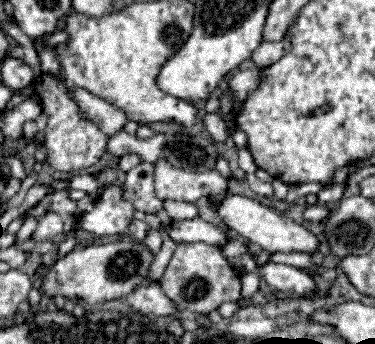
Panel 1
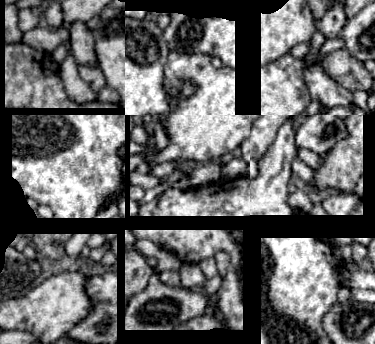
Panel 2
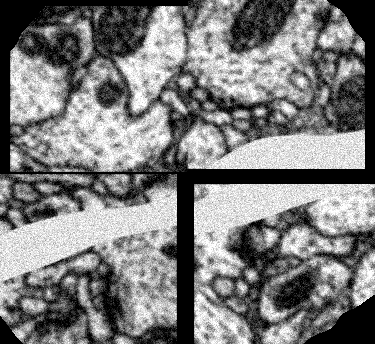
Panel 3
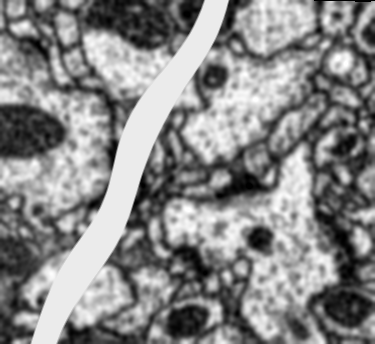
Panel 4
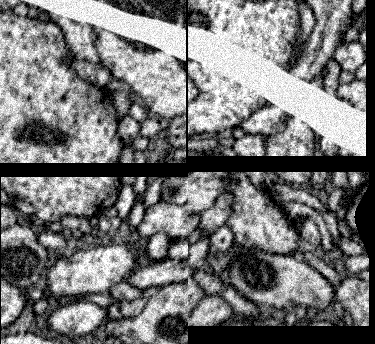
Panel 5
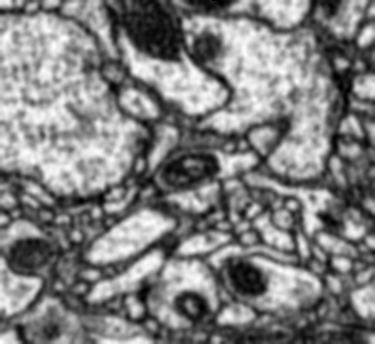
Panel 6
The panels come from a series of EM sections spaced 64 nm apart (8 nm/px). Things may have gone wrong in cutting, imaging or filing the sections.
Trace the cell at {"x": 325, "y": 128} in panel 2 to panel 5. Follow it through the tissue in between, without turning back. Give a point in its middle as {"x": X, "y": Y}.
{"x": 252, "y": 147}

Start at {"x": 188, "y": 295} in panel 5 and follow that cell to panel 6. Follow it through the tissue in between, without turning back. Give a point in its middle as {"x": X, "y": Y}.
{"x": 186, "y": 295}

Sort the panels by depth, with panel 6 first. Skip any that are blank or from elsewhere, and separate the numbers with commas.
6, 1, 5, 3, 4, 2

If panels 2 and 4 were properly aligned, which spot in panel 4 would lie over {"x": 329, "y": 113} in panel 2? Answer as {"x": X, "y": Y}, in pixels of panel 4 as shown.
{"x": 328, "y": 109}

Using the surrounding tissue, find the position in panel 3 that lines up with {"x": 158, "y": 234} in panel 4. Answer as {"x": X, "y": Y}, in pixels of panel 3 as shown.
{"x": 235, "y": 138}

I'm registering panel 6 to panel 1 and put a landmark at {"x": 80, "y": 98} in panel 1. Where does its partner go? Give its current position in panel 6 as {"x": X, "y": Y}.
{"x": 295, "y": 113}

